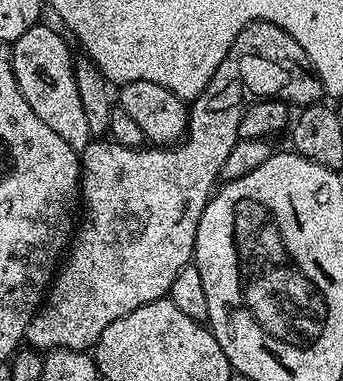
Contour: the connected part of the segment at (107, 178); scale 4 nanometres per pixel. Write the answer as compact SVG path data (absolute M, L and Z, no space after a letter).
M256 21L248 25L237 36L235 43L231 47L231 51L227 51L227 59L223 59L223 63L219 63L215 75L211 75L211 83L207 83L205 90L188 106L189 124L185 126L183 136L172 147L128 149L117 144L112 139L90 140L87 148L80 150L79 153L79 160L81 162L79 197L83 202L83 209L85 205L85 222L82 225L80 222L79 228L76 230L75 236L68 246L67 256L64 258L59 272L54 276L50 284L43 304L34 313L31 323L25 332L25 341L38 351L50 351L53 349L89 351L96 346L99 335L103 335L105 328L111 323L115 323L115 319L123 319L123 315L131 315L131 311L135 311L135 307L143 307L152 301L168 298L171 283L175 283L175 275L179 275L179 271L183 271L183 267L193 261L193 248L195 247L195 235L199 227L199 219L203 215L205 204L209 202L210 196L218 184L221 168L223 167L223 159L227 159L227 154L231 151L231 147L235 147L235 143L239 139L237 128L241 122L243 103L248 102L250 99L276 99L284 101L293 107L304 107L318 104L322 100L322 97L321 81L317 78L317 73L313 69L311 59L307 59L303 47L299 47L299 43L295 43L295 39L291 39L291 35L287 35L287 31L275 27L275 23Z

